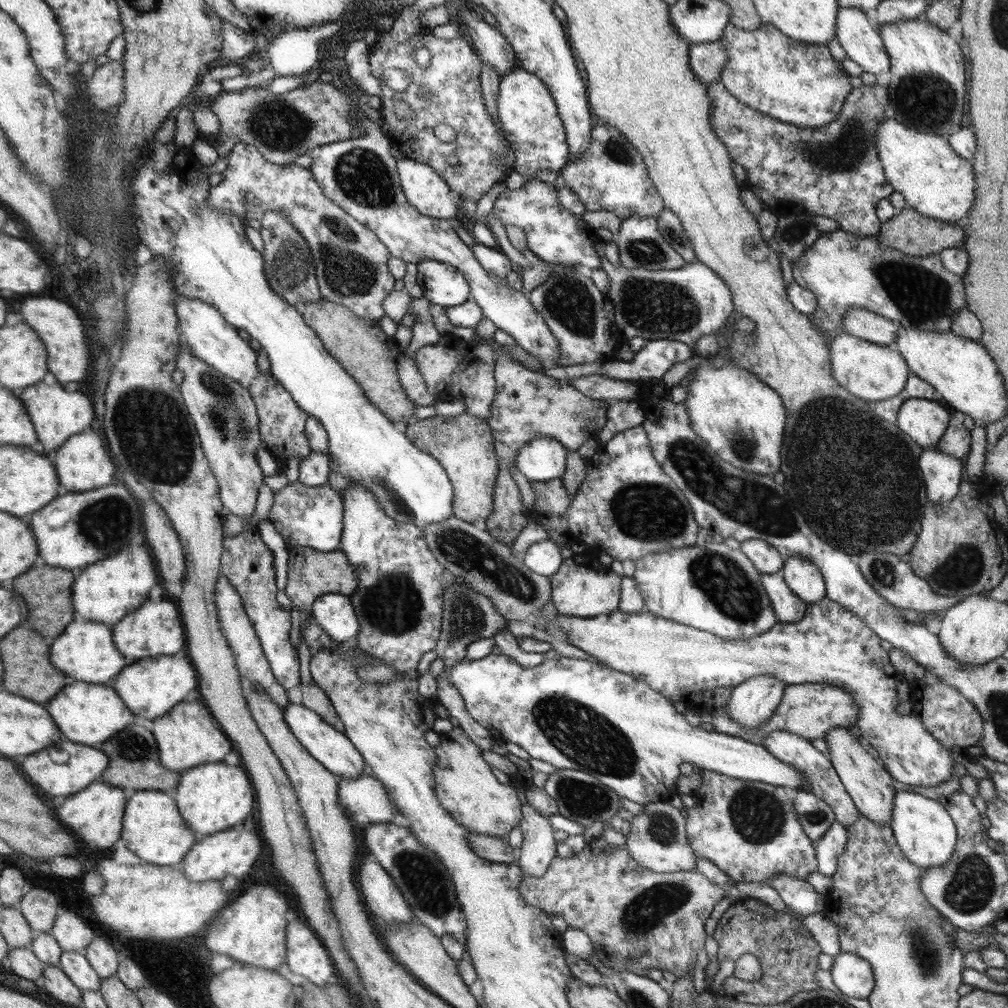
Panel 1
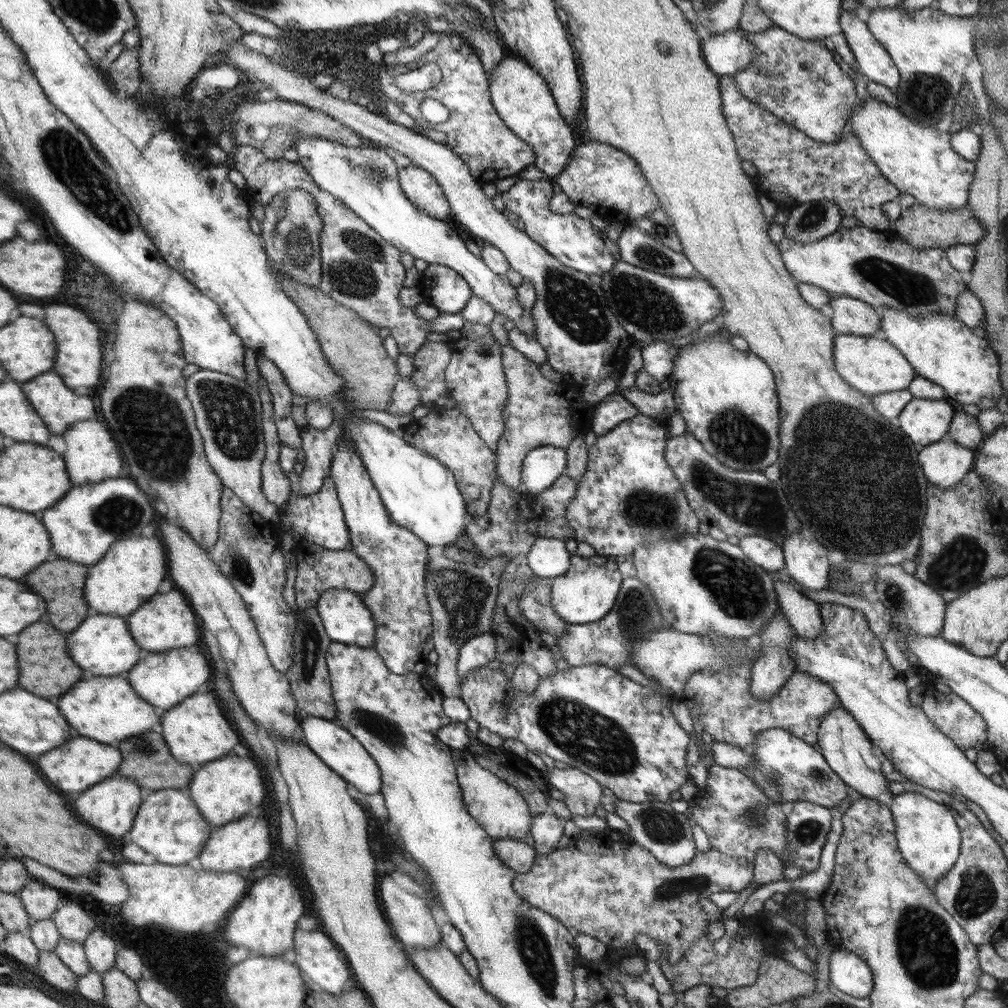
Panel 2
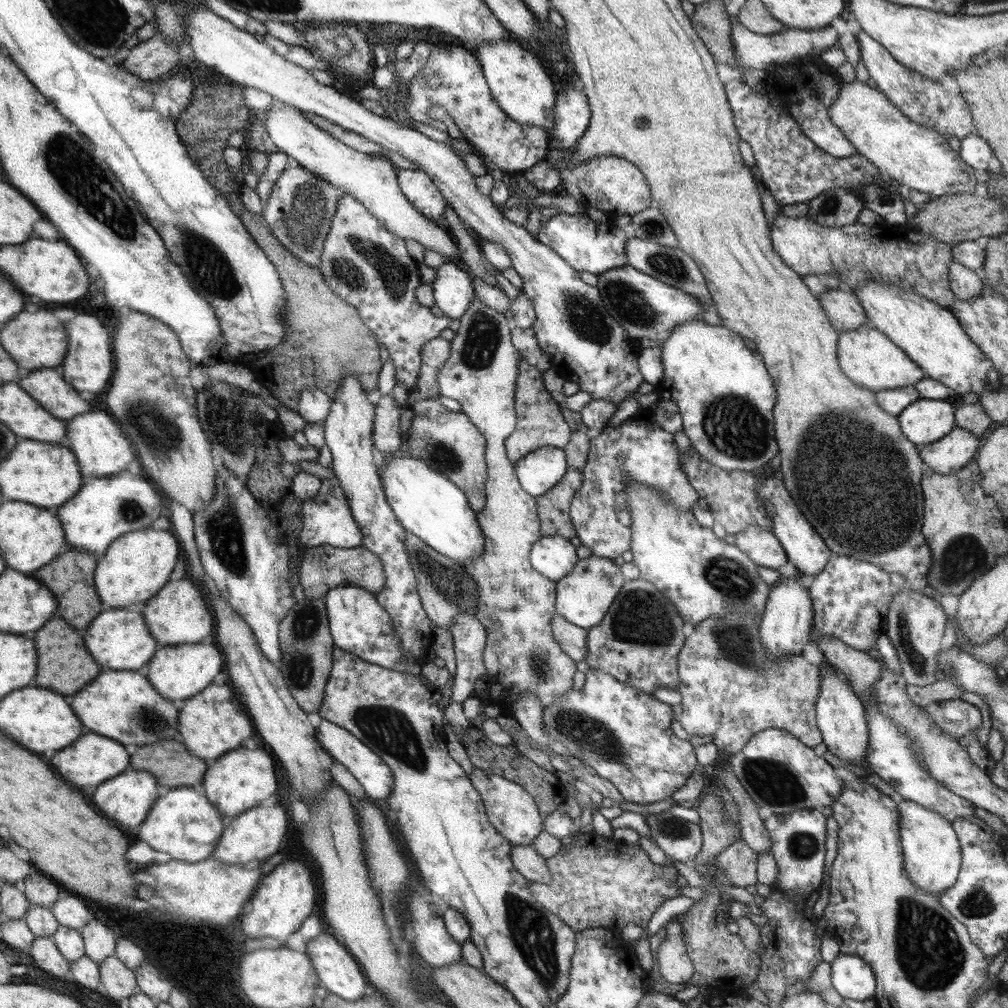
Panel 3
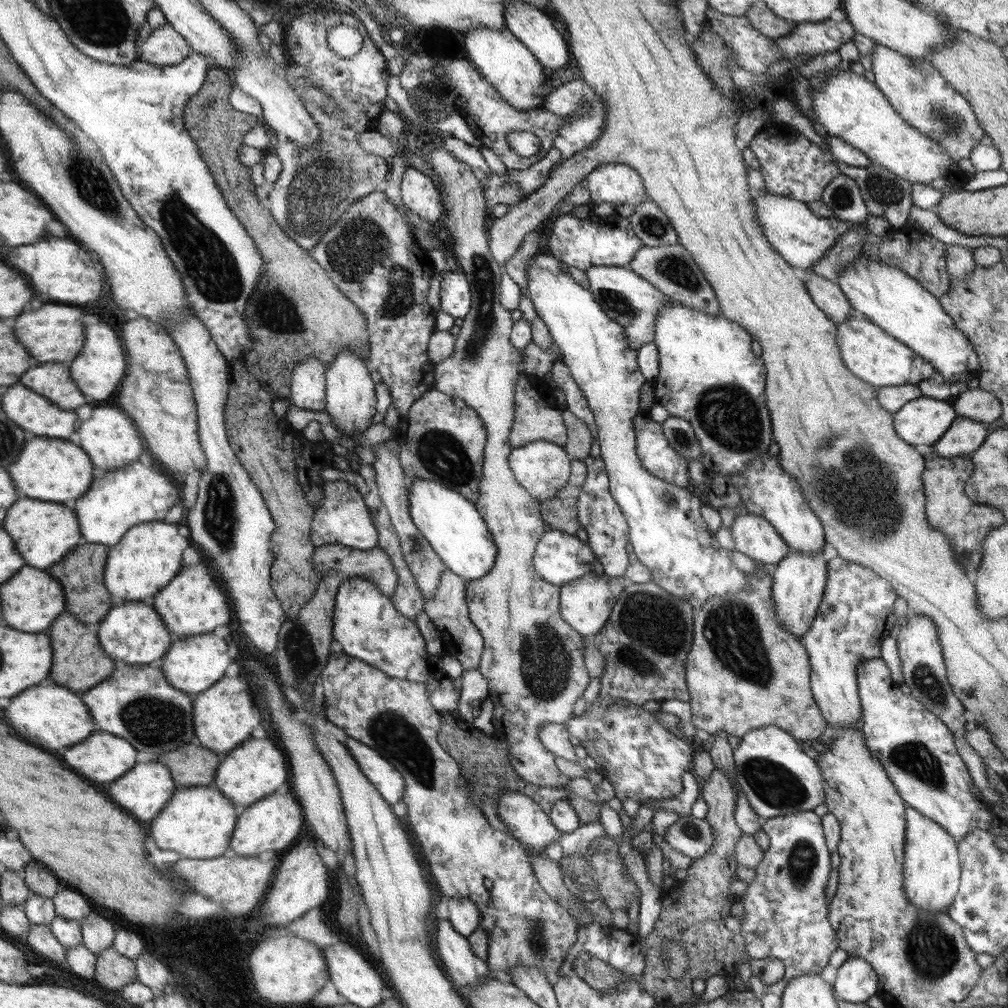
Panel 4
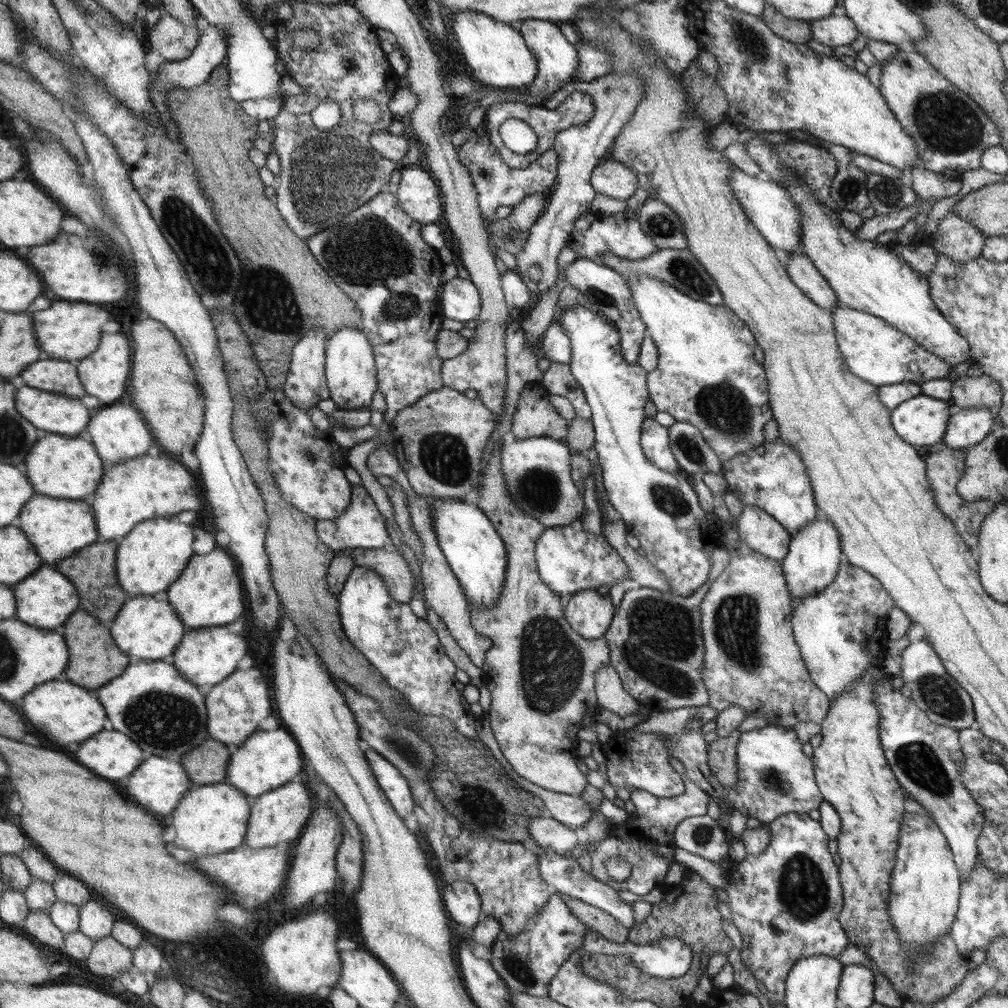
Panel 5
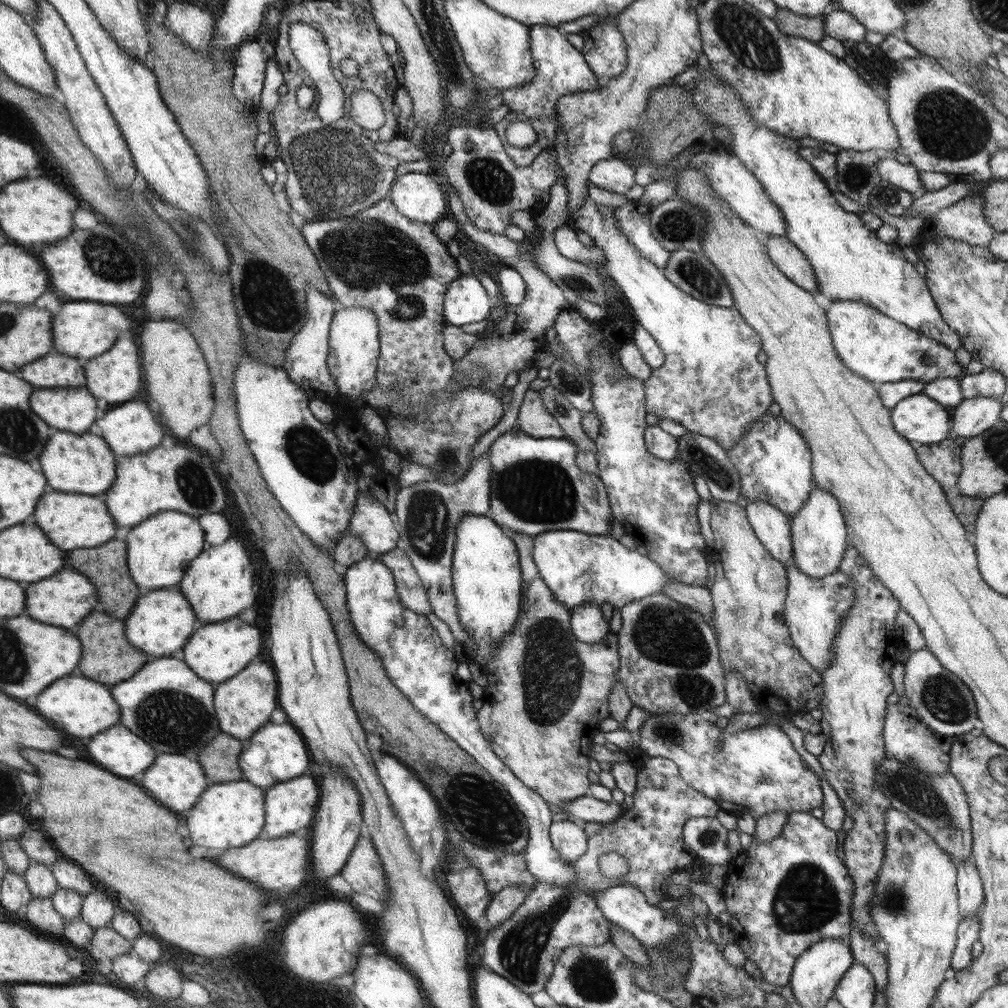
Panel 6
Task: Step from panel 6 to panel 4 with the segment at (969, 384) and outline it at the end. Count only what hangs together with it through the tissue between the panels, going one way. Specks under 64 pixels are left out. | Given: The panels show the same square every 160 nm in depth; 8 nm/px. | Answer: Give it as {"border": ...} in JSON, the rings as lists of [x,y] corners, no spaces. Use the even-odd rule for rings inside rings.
{"border":[[[980,387],[969,388],[958,395],[953,407],[958,416],[971,418],[986,425],[998,420],[1001,415],[1001,402],[998,397],[992,392],[982,390]]]}

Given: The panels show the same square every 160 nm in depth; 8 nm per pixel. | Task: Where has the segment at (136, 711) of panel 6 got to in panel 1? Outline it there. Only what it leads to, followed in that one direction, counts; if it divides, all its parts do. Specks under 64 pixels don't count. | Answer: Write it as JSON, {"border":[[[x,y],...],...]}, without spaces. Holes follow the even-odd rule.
{"border":[[[69,681],[56,698],[52,698],[46,704],[48,704],[48,714],[52,714],[52,720],[56,722],[56,726],[60,728],[66,740],[96,748],[102,742],[106,742],[110,736],[126,729],[133,723],[135,716],[112,687],[81,681]]]}

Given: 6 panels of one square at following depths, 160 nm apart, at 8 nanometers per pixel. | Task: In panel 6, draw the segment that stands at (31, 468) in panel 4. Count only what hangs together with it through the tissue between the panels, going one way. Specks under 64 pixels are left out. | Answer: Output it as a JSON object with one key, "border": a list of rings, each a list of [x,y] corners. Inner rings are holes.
{"border":[[[55,430],[47,444],[44,445],[44,454],[40,456],[40,470],[46,475],[52,490],[103,496],[114,484],[118,458],[102,437],[93,433],[72,434]]]}

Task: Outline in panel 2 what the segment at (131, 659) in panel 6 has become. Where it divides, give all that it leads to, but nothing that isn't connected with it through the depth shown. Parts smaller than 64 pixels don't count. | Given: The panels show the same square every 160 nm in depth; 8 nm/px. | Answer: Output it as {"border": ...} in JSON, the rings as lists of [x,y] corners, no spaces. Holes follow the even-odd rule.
{"border":[[[40,620],[18,633],[18,663],[20,666],[20,688],[32,691],[40,698],[57,699],[68,689],[83,680],[84,671],[80,669],[67,651],[67,634],[55,629],[50,623]]]}

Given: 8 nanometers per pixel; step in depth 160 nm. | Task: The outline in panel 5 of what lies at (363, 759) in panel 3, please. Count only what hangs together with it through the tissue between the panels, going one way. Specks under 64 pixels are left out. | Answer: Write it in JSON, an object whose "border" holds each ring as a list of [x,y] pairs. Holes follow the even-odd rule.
{"border":[[[368,748],[366,755],[379,785],[390,799],[395,811],[404,817],[415,814],[418,810],[410,791],[411,786],[399,767],[388,762],[387,758],[373,748]]]}

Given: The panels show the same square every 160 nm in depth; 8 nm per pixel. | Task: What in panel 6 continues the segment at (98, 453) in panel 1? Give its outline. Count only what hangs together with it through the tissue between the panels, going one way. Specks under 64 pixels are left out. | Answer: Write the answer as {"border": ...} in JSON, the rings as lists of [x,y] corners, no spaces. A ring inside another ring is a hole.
{"border":[[[144,402],[120,404],[120,406],[108,410],[106,416],[100,418],[96,424],[102,430],[101,437],[108,443],[117,458],[148,452],[150,449],[157,447],[164,438],[162,422],[156,420],[152,410]]]}

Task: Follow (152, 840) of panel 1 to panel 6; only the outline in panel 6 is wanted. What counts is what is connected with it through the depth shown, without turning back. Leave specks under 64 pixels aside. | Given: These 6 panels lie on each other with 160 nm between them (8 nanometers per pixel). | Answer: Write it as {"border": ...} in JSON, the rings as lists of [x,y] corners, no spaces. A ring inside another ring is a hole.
{"border":[[[244,778],[234,782],[212,783],[196,805],[185,812],[185,824],[192,844],[206,846],[212,854],[250,845],[266,824],[265,790]]]}

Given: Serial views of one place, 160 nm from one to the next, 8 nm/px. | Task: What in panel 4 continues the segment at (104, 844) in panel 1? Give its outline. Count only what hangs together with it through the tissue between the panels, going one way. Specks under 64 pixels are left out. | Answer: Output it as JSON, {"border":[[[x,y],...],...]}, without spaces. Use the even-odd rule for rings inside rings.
{"border":[[[157,761],[136,763],[130,772],[116,782],[116,786],[108,788],[108,796],[120,804],[120,808],[128,810],[130,816],[134,816],[140,822],[154,821],[159,817],[160,811],[168,804],[179,786],[172,778],[171,770]]]}

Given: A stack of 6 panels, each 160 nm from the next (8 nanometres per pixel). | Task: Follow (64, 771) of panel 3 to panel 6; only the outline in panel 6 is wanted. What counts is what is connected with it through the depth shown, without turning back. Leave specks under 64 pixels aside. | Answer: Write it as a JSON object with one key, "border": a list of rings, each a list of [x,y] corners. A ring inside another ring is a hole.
{"border":[[[121,723],[96,734],[96,738],[88,742],[86,752],[92,762],[104,766],[104,770],[112,770],[112,774],[120,774],[122,778],[142,776],[142,772],[154,764],[156,756],[155,747],[134,736]]]}

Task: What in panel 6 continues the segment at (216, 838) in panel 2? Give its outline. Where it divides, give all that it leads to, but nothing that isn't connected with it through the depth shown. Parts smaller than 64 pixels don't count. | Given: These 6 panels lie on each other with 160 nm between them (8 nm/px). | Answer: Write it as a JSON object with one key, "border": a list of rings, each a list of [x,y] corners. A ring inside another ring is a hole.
{"border":[[[300,776],[286,782],[277,783],[265,790],[266,794],[266,824],[263,832],[259,834],[260,839],[282,838],[290,832],[296,832],[300,828],[306,828],[312,818],[318,798],[322,798],[322,792],[318,792],[318,784],[312,776]]]}

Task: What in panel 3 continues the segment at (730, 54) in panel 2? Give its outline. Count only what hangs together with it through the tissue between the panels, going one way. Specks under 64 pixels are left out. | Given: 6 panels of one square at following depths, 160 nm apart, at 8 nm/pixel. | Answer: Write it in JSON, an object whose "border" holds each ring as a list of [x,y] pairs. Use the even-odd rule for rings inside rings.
{"border":[[[734,23],[731,28],[731,39],[733,42],[734,55],[736,55],[737,70],[741,75],[750,68],[754,70],[768,71],[777,64],[789,63],[790,60],[816,54],[820,56],[829,48],[838,46],[838,33],[831,26],[818,28],[816,30],[798,30],[797,28],[788,28],[778,34],[756,34],[748,30],[741,23]]]}

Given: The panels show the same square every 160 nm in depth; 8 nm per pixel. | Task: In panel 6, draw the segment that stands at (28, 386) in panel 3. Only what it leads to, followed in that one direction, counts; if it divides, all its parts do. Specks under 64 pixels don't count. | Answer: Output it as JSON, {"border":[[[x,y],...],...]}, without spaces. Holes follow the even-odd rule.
{"border":[[[58,353],[23,366],[18,374],[36,389],[56,389],[84,386],[84,371],[76,358]]]}

